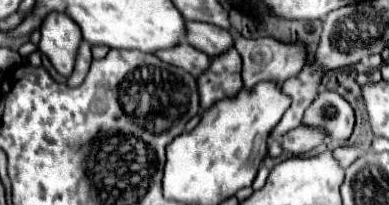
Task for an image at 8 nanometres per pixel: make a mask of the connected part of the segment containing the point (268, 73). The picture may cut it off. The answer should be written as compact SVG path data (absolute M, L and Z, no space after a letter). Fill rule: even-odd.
M232 30L232 32L236 34L236 50L242 56L242 82L244 82L244 90L248 90L248 92L252 92L252 88L258 82L284 84L288 78L294 78L306 62L304 48L288 48L286 44L276 44L276 40L272 40L272 38L248 40L248 38L242 38L236 30Z

